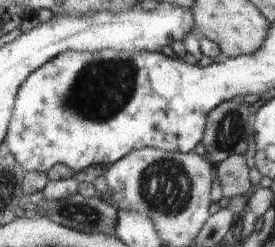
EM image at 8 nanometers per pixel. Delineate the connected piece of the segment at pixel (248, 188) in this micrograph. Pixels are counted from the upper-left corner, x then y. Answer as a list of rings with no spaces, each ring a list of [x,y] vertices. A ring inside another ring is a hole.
[[[232,155],[225,158],[216,167],[217,176],[222,183],[224,197],[249,195],[255,188],[248,176],[250,168],[244,155]]]

